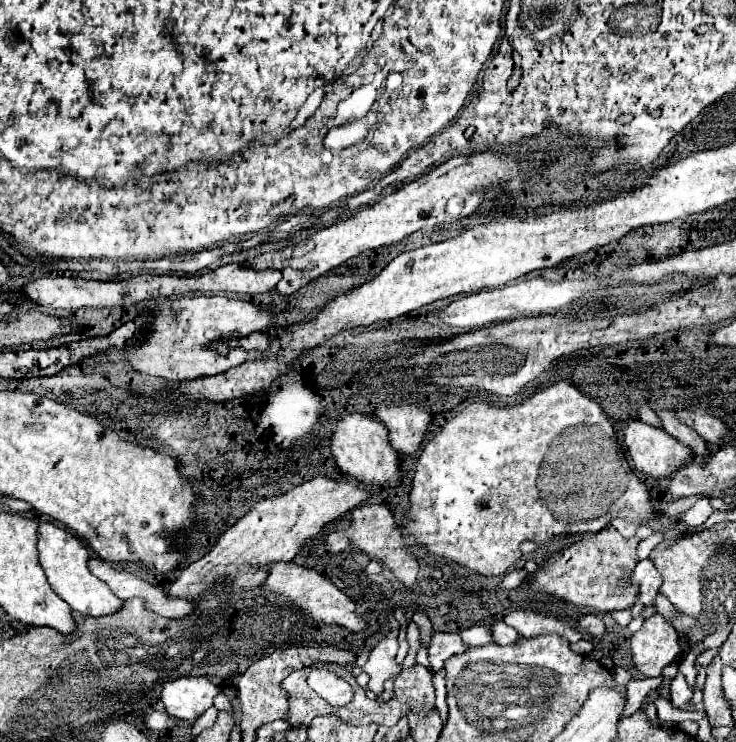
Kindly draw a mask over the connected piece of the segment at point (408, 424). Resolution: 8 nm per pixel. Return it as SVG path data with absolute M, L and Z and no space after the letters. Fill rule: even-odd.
M417 404L379 406L375 416L387 426L393 448L405 456L415 456L431 424L431 416Z

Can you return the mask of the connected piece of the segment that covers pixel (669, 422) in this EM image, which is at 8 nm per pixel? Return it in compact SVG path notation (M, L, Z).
M657 410L657 416L661 418L665 432L669 432L673 438L681 440L681 444L689 446L695 452L695 456L705 456L707 454L709 448L707 448L705 440L693 428L681 424L671 410Z

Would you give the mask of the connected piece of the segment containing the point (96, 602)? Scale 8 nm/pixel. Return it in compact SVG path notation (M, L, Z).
M39 524L39 560L45 570L45 576L51 588L79 614L83 616L105 616L113 614L123 606L123 600L117 598L105 582L89 572L91 552L87 544L73 532L61 530L53 524Z

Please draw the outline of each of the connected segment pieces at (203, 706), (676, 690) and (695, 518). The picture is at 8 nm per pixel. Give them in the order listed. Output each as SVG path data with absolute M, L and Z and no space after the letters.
M187 676L165 682L161 700L171 716L195 722L207 708L213 706L213 698L219 692L219 686L213 684L209 678Z
M679 672L677 678L671 682L671 702L681 708L685 702L691 700L691 696L693 696L693 690L691 690L691 686L687 684L685 676Z
M701 498L691 510L681 514L681 522L687 526L701 526L711 514L713 514L713 508L709 504L709 498Z

